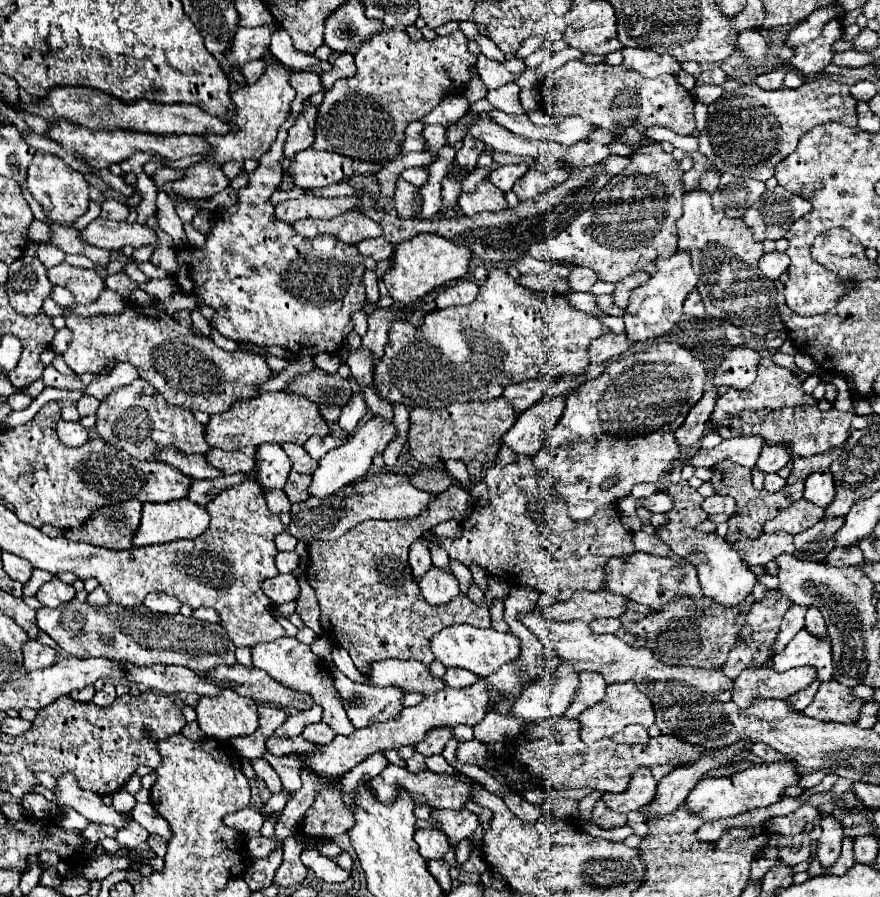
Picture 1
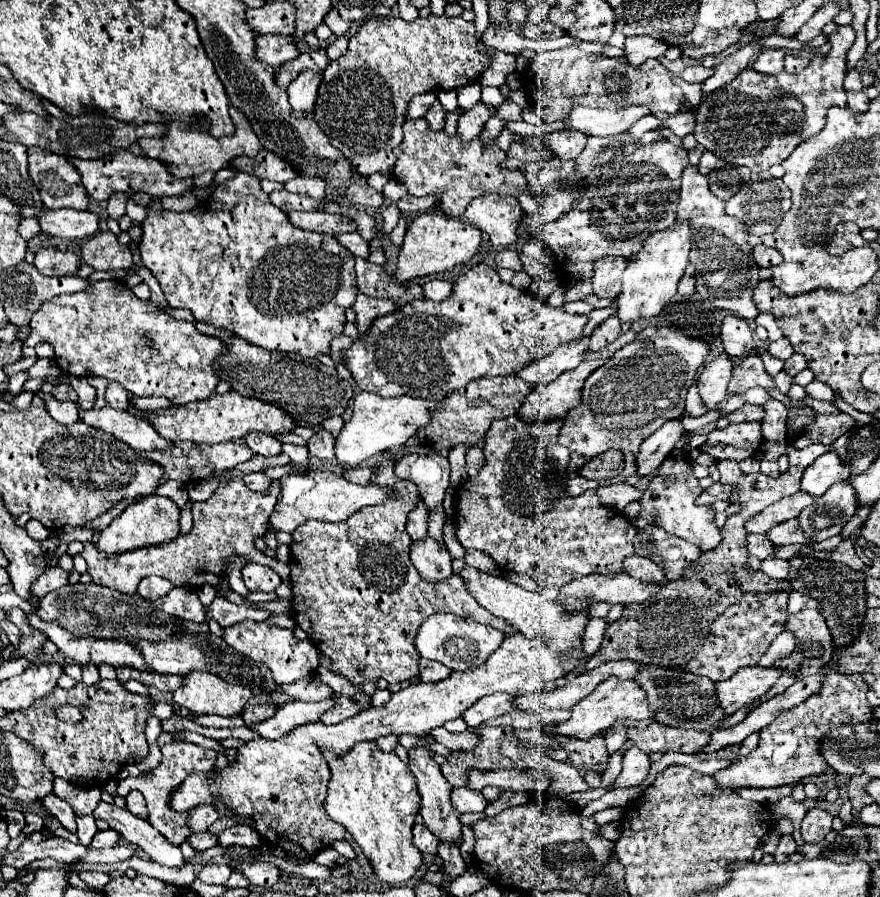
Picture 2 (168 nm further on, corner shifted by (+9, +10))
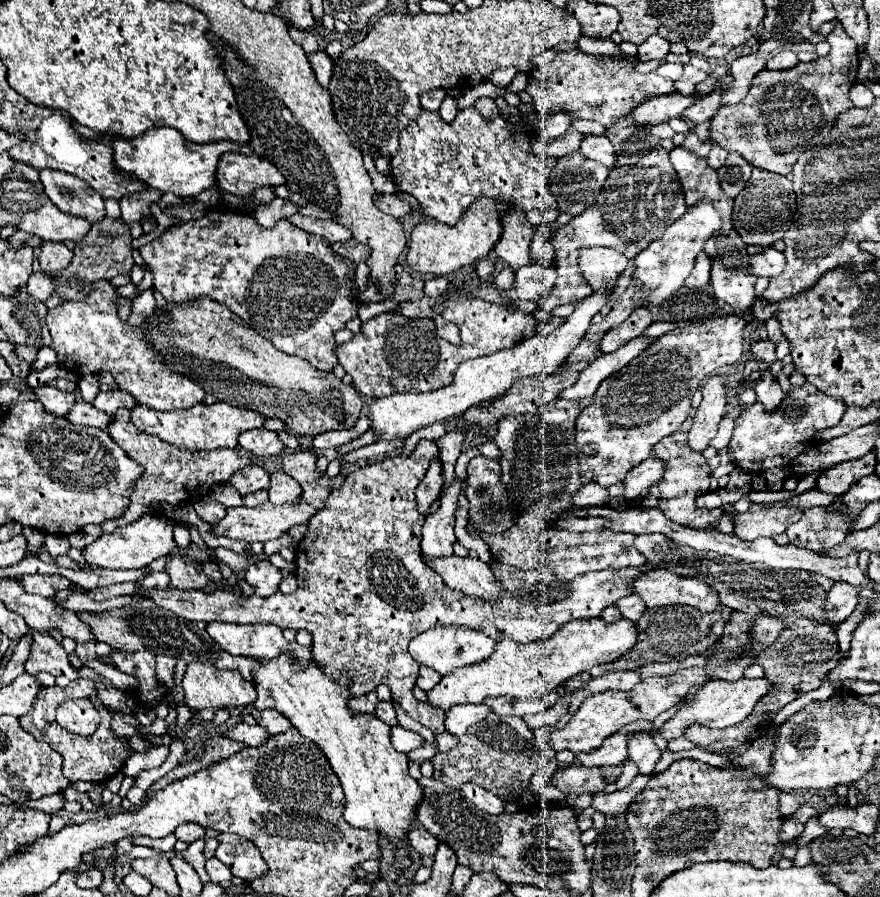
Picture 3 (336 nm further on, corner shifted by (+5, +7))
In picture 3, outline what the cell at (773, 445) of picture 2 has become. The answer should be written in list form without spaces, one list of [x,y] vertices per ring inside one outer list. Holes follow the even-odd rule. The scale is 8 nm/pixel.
[[[767,366],[767,370],[763,372],[761,380],[755,384],[755,392],[757,392],[757,400],[761,404],[765,404],[767,410],[777,408],[781,404],[781,400],[785,398],[785,392],[781,390],[775,374],[771,374],[771,368]]]

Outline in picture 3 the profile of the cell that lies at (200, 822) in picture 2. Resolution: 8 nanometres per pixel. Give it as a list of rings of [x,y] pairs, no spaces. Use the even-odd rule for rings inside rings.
[[[181,824],[173,834],[175,834],[177,840],[191,844],[191,842],[195,842],[195,840],[205,836],[205,828],[199,826],[199,824]]]

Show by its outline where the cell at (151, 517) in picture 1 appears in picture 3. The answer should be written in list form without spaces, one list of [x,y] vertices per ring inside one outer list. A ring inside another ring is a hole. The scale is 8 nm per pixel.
[[[141,516],[137,522],[127,524],[117,528],[113,534],[103,534],[101,538],[97,538],[93,544],[83,548],[83,558],[87,560],[87,564],[99,566],[99,568],[119,568],[119,570],[129,570],[129,568],[143,568],[149,566],[153,560],[167,556],[171,548],[175,548],[175,540],[173,540],[173,526],[169,520],[165,518],[157,518],[157,516]]]

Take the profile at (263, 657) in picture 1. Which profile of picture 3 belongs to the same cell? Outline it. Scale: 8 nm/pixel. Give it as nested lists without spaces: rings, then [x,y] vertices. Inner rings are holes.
[[[211,622],[207,624],[207,632],[213,638],[213,642],[223,648],[225,652],[233,654],[233,656],[251,656],[251,658],[277,658],[281,652],[289,652],[297,664],[301,664],[301,668],[305,668],[313,656],[311,656],[311,648],[301,646],[297,642],[287,642],[283,638],[283,630],[275,628],[275,624],[247,624],[247,626],[239,626],[239,624],[219,624],[219,622]]]

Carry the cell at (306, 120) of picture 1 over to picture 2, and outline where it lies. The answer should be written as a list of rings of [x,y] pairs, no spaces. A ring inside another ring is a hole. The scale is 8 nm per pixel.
[[[301,73],[287,89],[289,105],[297,117],[303,117],[303,113],[313,109],[313,103],[317,99],[317,87],[319,87],[321,75],[319,73]]]

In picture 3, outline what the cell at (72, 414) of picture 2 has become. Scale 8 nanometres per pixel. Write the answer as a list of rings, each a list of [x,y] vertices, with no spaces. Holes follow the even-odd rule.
[[[45,384],[45,386],[39,386],[39,388],[31,388],[31,392],[45,406],[45,410],[55,414],[55,416],[65,416],[67,410],[75,404],[75,394],[61,392],[55,386]]]

